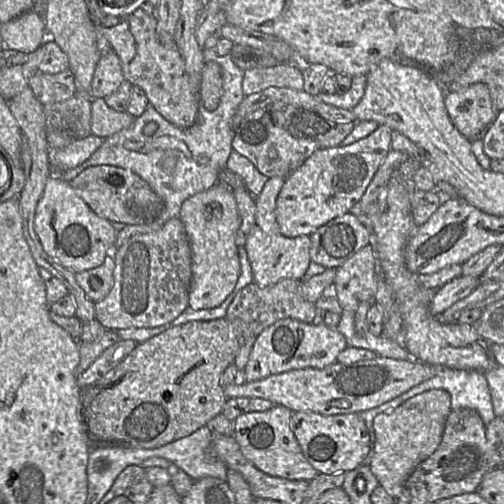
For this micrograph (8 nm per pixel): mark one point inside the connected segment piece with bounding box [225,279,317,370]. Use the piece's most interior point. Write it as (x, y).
(253, 309)

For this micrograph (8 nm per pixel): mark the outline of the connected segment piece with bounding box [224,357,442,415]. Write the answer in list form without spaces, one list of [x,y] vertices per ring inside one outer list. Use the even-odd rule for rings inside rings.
[[[376,357],[374,359],[370,360],[364,360],[355,362],[352,364],[342,364],[342,363],[333,363],[325,368],[322,369],[316,369],[316,368],[303,368],[303,369],[297,369],[297,370],[291,370],[282,372],[279,374],[274,374],[271,376],[268,376],[266,378],[263,378],[261,380],[257,380],[254,382],[243,382],[241,384],[232,384],[229,386],[224,387],[224,394],[227,398],[237,398],[237,397],[256,397],[256,398],[263,398],[266,400],[269,400],[273,402],[275,405],[281,405],[289,408],[293,412],[303,412],[303,411],[310,411],[313,413],[318,413],[322,415],[338,415],[338,414],[350,414],[350,413],[362,413],[366,410],[370,410],[372,408],[378,407],[398,396],[401,394],[407,392],[414,386],[417,386],[418,384],[432,378],[435,374],[437,374],[437,368],[442,368],[442,366],[433,366],[418,360],[415,360],[413,358],[407,359],[407,360],[398,360],[393,358],[386,358],[386,357]]]

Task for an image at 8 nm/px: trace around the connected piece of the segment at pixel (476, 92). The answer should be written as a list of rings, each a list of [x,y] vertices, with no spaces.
[[[484,83],[447,92],[444,102],[455,127],[471,141],[482,139],[498,114],[494,110],[489,88]]]

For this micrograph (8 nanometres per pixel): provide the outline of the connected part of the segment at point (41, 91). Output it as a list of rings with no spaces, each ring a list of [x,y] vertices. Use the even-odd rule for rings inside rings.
[[[70,69],[54,75],[36,73],[29,86],[44,105],[67,101],[76,93],[76,80]]]

